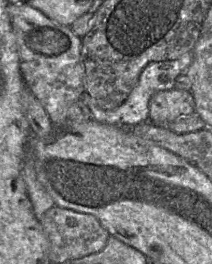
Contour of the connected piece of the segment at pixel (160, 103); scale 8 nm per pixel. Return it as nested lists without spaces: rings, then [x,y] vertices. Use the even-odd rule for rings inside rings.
[[[171,90],[155,93],[149,102],[149,122],[165,127],[176,118],[195,112],[195,102],[190,91]]]

